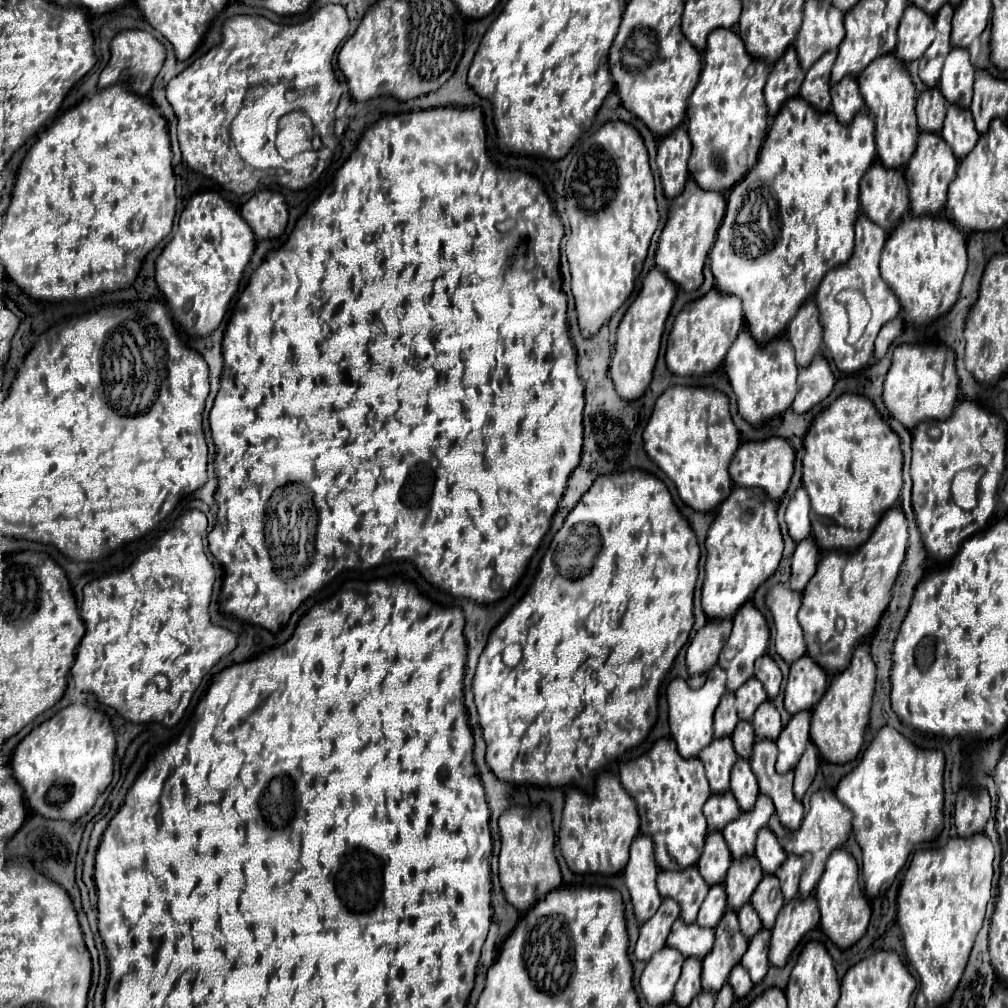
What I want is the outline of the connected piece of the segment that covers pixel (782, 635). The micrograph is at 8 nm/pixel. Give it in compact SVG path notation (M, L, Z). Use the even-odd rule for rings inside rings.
M778 584L768 592L766 604L776 622L776 652L784 662L792 664L804 656L804 634L796 618L800 610L800 592Z

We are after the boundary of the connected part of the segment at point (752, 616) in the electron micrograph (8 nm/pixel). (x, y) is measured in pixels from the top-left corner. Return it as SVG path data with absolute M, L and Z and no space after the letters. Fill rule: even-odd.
M746 602L738 614L734 616L734 628L732 628L732 634L720 654L720 660L718 660L718 666L726 672L726 678L728 678L728 692L736 692L746 680L750 680L754 676L754 662L756 658L764 656L766 648L768 648L768 638L770 638L770 628L768 628L768 622L764 618L764 614L760 610L754 608L752 602ZM732 648L734 650L734 656L732 658L726 658L724 652Z

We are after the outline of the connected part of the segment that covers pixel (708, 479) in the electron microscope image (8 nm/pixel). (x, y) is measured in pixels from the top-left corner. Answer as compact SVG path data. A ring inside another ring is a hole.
M676 386L656 400L644 430L644 448L652 462L676 484L682 502L696 512L714 512L732 492L728 464L740 446L738 430L728 410L728 396L714 388Z

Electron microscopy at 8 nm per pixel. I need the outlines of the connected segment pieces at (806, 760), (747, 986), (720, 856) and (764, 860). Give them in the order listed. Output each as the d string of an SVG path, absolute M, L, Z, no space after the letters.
M810 742L794 770L794 794L798 800L802 800L806 790L810 788L810 784L816 776L816 770L818 770L818 762L820 762L820 756L816 752L816 746Z
M740 964L730 972L730 980L728 982L730 982L736 998L746 998L748 992L752 990L752 986L754 986L752 980L750 980L750 976L748 976L748 972Z
M720 832L708 834L704 852L702 852L700 860L698 860L700 876L706 880L708 886L724 884L730 864L732 864L732 856L730 856L730 850L726 846L724 836Z
M768 828L758 832L754 856L756 856L756 860L758 860L764 874L776 874L780 864L786 860L786 852L780 848L778 838Z

